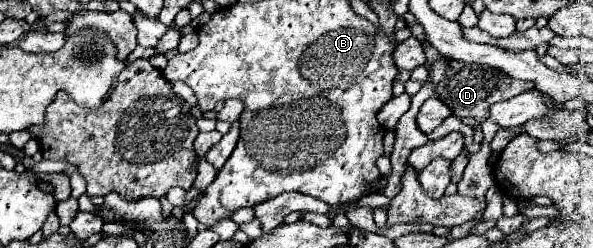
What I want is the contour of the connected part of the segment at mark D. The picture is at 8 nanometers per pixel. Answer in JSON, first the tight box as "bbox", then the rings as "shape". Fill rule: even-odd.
{"bbox":[436,62,534,124],"shape":[[[454,62],[452,68],[446,72],[446,78],[442,78],[438,82],[436,94],[452,110],[454,116],[458,116],[458,118],[470,116],[478,124],[482,124],[488,118],[488,110],[492,104],[510,100],[512,96],[518,96],[532,88],[534,88],[534,82],[508,78],[506,74],[500,74],[500,70],[492,70],[492,66],[476,66],[476,64],[468,66],[468,62]]]}

